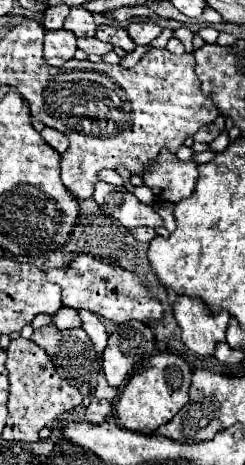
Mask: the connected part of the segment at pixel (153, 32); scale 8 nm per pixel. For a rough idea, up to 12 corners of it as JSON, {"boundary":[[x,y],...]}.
{"boundary":[[130,23],[136,45],[148,45],[160,35],[156,23]]}

